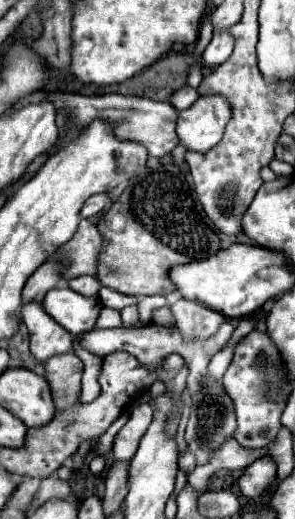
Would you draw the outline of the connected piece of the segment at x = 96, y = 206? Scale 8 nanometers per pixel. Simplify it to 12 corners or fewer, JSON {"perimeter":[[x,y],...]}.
{"perimeter":[[94,194],[84,202],[82,218],[100,214],[110,204],[110,194]]}

